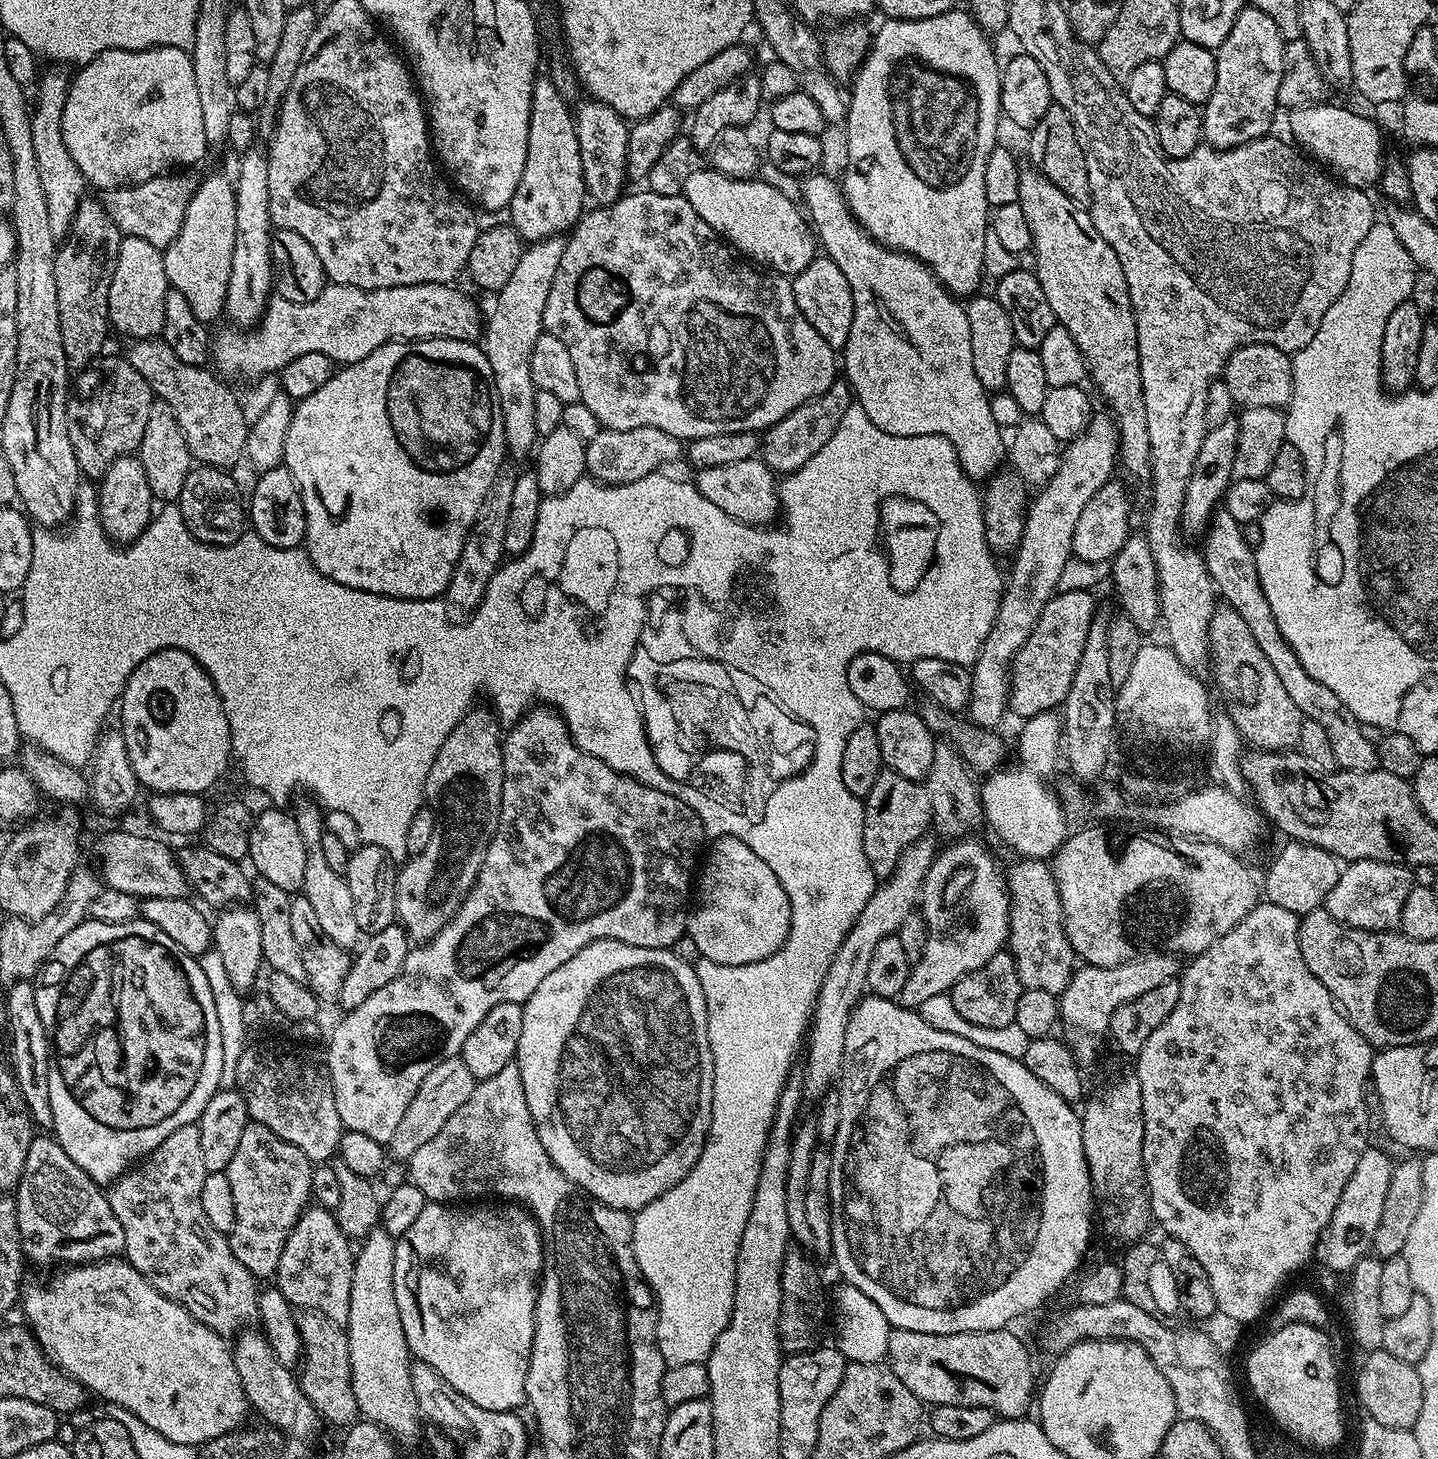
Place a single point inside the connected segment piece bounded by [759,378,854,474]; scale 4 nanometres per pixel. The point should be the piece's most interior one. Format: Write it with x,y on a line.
787,446

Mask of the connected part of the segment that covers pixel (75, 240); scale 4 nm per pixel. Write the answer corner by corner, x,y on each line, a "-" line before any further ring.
86,198
74,214
71,230
56,249
54,282
58,285
58,322
69,369
86,367
108,340
110,282
114,278
121,239
121,232
103,203

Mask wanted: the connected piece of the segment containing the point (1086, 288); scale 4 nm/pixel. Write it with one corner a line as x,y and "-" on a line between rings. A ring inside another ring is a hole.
1028,166
1020,173
1020,181
1018,182
1018,203
1022,206
1022,214
1026,214
1026,222
1030,226
1030,234
1032,235
1031,255
1036,255
1036,265
1034,271
1038,282
1042,282
1042,291
1046,293
1046,302
1050,302
1050,310
1054,310
1056,315
1056,323
1070,334
1070,338
1074,338
1074,342
1078,346
1078,350
1084,359
1084,367
1087,375
1092,376
1092,380
1096,383
1096,388
1100,391
1102,399
1108,403
1107,411
1110,413
1112,420
1116,423
1117,434
1119,436
1119,467
1125,468
1130,475
1136,480
1147,481
1152,475
1152,458
1150,456
1150,430
1146,430
1146,402
1142,402
1142,374
1140,373
1140,359
1138,358
1138,330
1136,329
1136,319
1134,318
1134,310
1130,302
1130,294
1126,286
1126,274
1122,274
1122,262
1118,262
1118,254
1114,254
1114,250
1110,250
1110,246
1102,238
1102,234
1098,234
1098,230
1094,230
1094,222
1092,221
1092,213
1081,201
1071,200
1066,194
1062,194
1062,190
1058,190
1058,186
1054,186
1054,182
1050,182
1050,178
1046,178
1035,168

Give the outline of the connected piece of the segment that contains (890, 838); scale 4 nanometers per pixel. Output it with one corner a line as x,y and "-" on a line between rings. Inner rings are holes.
885,770
878,774
874,786
864,801
864,849
866,858
878,878
887,878
894,870
898,858
914,843
914,841
929,831
932,823
932,807
930,806
930,794
927,788
919,780
902,778
902,774
891,770

